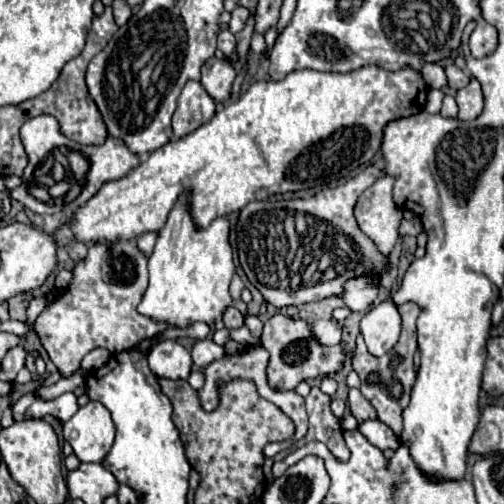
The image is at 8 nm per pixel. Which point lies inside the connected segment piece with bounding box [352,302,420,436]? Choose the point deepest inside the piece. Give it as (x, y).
(377, 374)

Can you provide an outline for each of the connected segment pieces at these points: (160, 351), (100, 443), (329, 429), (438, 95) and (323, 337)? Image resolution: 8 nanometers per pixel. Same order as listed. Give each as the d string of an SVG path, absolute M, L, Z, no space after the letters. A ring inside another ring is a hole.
M164 340L148 352L148 366L160 378L186 380L192 370L192 358L182 344L174 340Z
M88 402L64 424L64 440L70 442L80 462L102 462L114 442L114 422L100 402Z
M318 388L310 390L310 394L306 396L310 428L308 428L308 434L300 442L304 444L310 440L320 440L328 446L328 450L340 462L346 462L350 458L350 450L346 448L340 419L334 416L330 408L331 401L332 398L328 394L324 394L322 390L318 390Z
M430 90L428 98L426 98L426 104L424 104L424 110L430 112L430 114L438 114L440 106L442 106L442 98L444 98L442 90Z
M316 320L312 324L312 336L322 346L334 346L334 344L340 344L342 340L342 328L336 320Z

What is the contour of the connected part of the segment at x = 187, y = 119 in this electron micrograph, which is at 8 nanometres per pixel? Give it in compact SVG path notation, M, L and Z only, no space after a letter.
M190 80L184 84L182 94L178 98L178 108L172 118L172 128L174 128L174 138L182 138L202 124L210 120L216 112L214 100L206 94L200 82Z

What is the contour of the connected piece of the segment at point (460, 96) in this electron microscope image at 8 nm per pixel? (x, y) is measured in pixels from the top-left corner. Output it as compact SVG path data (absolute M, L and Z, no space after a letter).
M470 78L468 86L456 92L456 102L458 102L458 118L460 120L474 120L482 114L484 108L484 98L482 98L482 88L476 78Z

